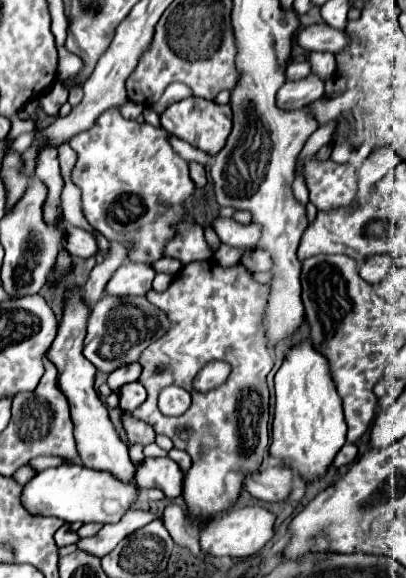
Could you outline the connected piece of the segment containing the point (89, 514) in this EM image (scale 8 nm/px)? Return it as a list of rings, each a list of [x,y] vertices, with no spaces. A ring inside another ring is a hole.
[[[65,464],[65,466],[43,470],[31,482],[27,482],[23,486],[21,500],[31,514],[55,516],[65,522],[111,524],[113,520],[121,520],[121,516],[139,498],[139,492],[141,490],[135,484],[121,482],[111,472],[93,470],[83,464]]]

